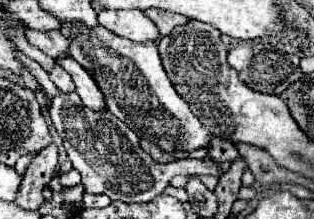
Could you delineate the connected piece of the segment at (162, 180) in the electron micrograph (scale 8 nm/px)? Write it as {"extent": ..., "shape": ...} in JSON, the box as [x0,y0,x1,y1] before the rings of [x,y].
{"extent":[49,92,223,202],"shape":[[[77,92],[59,94],[53,98],[49,108],[51,120],[59,136],[63,138],[63,146],[67,150],[69,160],[73,162],[73,168],[81,174],[81,184],[87,194],[107,194],[111,200],[121,202],[149,202],[155,196],[163,192],[163,188],[169,184],[169,180],[177,174],[211,174],[221,176],[223,168],[215,164],[213,160],[179,160],[169,164],[155,162],[141,146],[137,134],[117,120],[111,112],[95,112],[87,108]]]}

